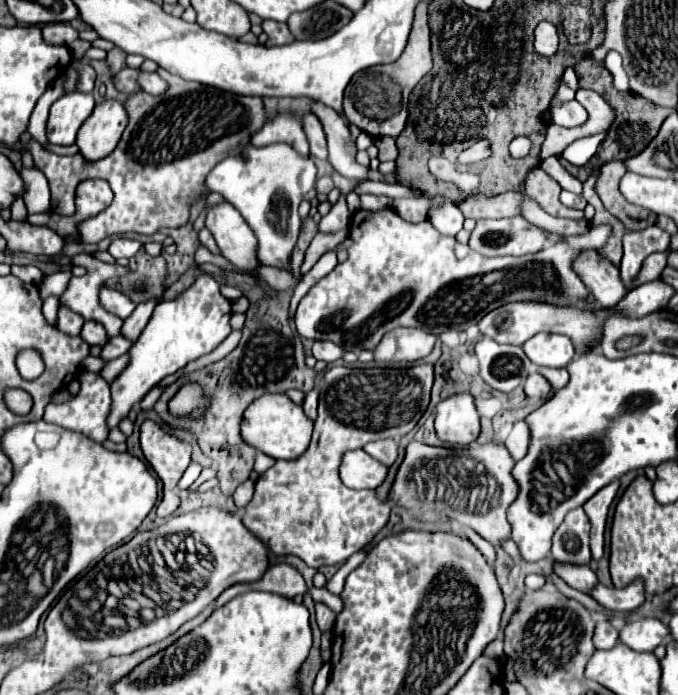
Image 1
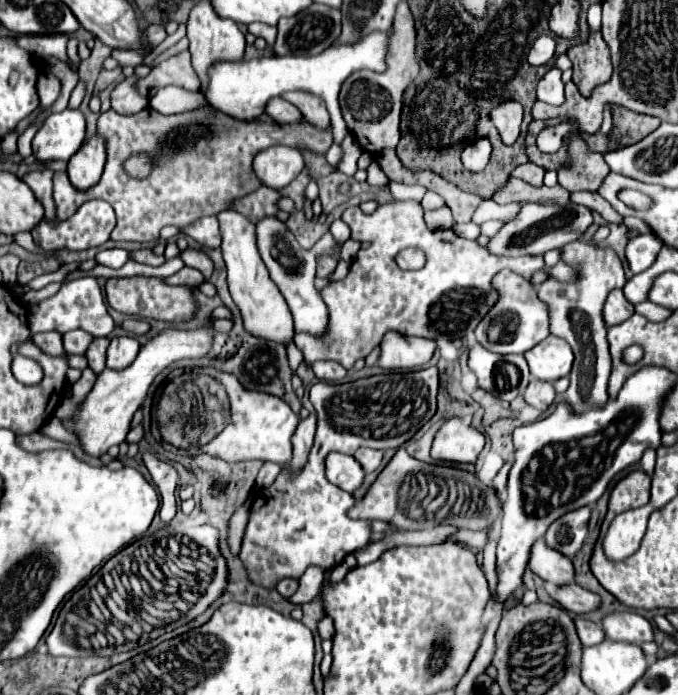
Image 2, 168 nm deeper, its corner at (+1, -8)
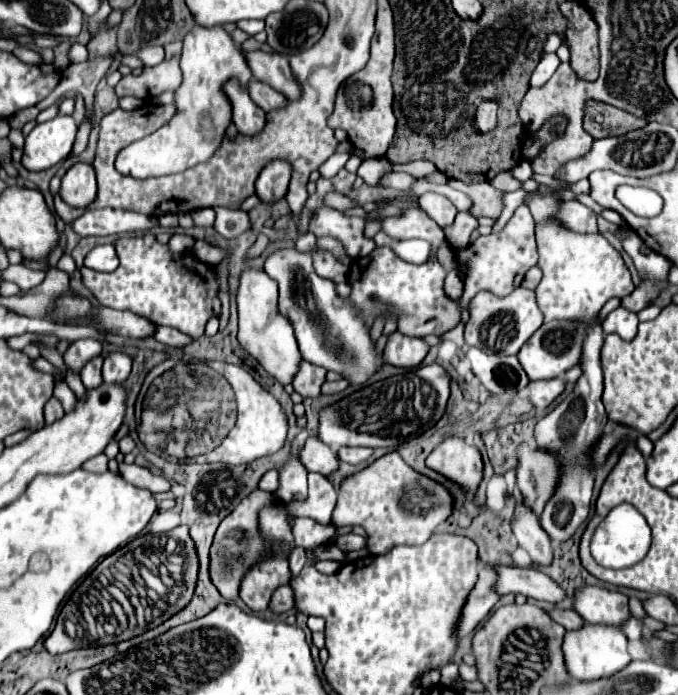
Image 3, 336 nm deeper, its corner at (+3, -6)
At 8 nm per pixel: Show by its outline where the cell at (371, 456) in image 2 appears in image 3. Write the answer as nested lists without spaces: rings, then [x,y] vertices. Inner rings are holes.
[[[341,447],[339,459],[345,463],[351,463],[351,465],[357,465],[357,463],[363,463],[365,459],[369,459],[371,453],[373,453],[373,449],[367,449],[367,447]]]

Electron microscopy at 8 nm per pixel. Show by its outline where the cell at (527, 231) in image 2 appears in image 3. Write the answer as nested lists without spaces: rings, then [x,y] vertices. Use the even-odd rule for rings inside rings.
[[[563,201],[559,221],[577,233],[597,233],[597,215],[579,201]]]

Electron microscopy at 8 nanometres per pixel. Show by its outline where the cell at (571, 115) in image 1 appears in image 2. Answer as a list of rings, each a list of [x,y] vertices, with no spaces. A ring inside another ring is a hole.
[[[553,67],[549,73],[545,73],[545,77],[539,81],[537,99],[543,103],[549,103],[553,107],[559,107],[565,103],[565,89],[563,89],[563,81],[561,81],[561,71],[557,67]]]

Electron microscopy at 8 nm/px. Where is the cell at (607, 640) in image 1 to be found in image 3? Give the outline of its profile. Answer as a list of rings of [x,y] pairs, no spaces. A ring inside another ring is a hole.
[[[551,609],[549,613],[551,613],[551,619],[555,619],[555,623],[563,625],[567,631],[583,625],[583,619],[573,609]]]

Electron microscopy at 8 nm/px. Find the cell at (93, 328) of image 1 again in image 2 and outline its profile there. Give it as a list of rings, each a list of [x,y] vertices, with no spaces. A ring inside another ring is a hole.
[[[95,337],[87,349],[87,359],[89,359],[89,367],[97,373],[101,373],[105,369],[105,353],[109,347],[109,339],[107,337]]]

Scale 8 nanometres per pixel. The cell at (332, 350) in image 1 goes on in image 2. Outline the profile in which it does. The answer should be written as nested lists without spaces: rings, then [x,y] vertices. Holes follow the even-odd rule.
[[[315,361],[311,367],[313,367],[313,373],[317,375],[317,379],[321,379],[321,381],[335,383],[347,375],[347,369],[337,361]]]

